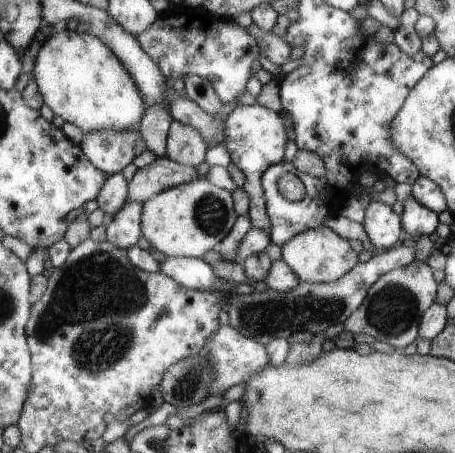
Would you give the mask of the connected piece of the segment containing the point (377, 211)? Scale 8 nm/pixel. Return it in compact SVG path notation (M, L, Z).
M380 201L369 204L362 225L370 243L378 251L392 248L403 238L401 215L396 214L390 205Z

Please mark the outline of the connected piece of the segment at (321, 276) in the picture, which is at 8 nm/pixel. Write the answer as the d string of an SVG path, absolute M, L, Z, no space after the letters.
M324 225L308 228L292 236L281 250L282 260L298 274L300 280L307 283L334 282L358 264L358 254L350 248L350 242Z

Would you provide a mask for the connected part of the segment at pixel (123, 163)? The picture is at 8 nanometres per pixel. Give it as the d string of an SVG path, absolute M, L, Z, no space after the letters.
M139 126L133 130L86 132L79 144L91 162L106 174L118 174L131 164L136 155L134 144L140 138Z

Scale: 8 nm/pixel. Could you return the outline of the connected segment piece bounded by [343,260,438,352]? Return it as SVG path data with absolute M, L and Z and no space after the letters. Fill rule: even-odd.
M414 260L380 276L368 289L362 304L343 322L344 330L352 334L368 334L402 352L419 336L420 321L436 302L436 292L438 282L432 276L432 268L426 262Z

